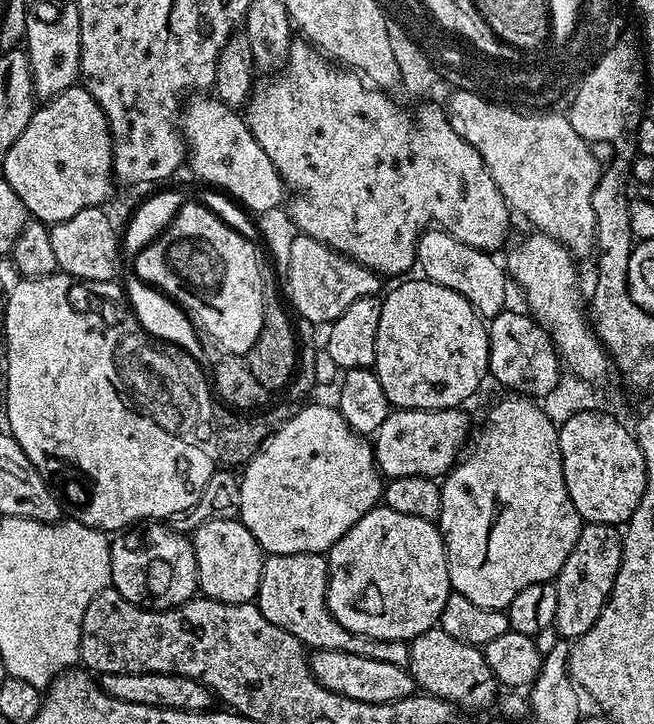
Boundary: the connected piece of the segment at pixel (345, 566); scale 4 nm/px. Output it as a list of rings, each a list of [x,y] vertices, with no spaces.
[[[383,506],[371,508],[355,526],[350,530],[346,530],[346,534],[342,534],[342,538],[338,538],[336,545],[329,548],[326,553],[326,606],[330,610],[330,614],[339,624],[346,626],[346,630],[368,636],[371,640],[403,640],[410,642],[418,634],[437,627],[440,623],[442,606],[446,606],[446,598],[451,591],[448,552],[444,549],[444,538],[440,535],[439,527],[430,520],[410,518],[410,514],[398,514],[398,510],[390,510]]]

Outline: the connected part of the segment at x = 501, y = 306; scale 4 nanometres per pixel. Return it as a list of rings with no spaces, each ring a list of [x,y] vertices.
[[[429,228],[428,231],[420,235],[420,241],[416,247],[416,264],[421,268],[423,279],[432,280],[438,286],[446,286],[450,290],[454,290],[458,294],[462,294],[462,298],[466,298],[466,302],[470,302],[470,306],[485,321],[492,321],[499,312],[505,311],[508,300],[508,284],[509,277],[506,275],[505,269],[496,261],[495,255],[483,252],[480,248],[474,246],[466,246],[466,242],[458,242],[458,238],[454,238],[450,233],[444,232],[440,228]]]

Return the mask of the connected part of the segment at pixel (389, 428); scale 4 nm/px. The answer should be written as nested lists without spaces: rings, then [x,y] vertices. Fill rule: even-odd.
[[[398,408],[389,411],[386,422],[374,434],[376,465],[385,477],[431,476],[443,478],[461,459],[460,447],[468,440],[468,416],[460,408],[422,410]]]

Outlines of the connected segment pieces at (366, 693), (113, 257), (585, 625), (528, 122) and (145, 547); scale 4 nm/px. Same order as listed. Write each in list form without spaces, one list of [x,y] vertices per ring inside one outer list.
[[[322,650],[311,653],[310,663],[314,678],[323,688],[346,698],[354,698],[358,702],[385,704],[391,700],[406,698],[417,691],[416,681],[407,667],[390,666],[390,662],[378,662],[374,658],[342,650]]]
[[[103,207],[78,210],[74,218],[66,218],[50,227],[50,243],[58,258],[58,269],[80,280],[115,281],[116,267],[122,261],[122,240]]]
[[[585,523],[578,534],[578,542],[574,542],[574,550],[570,550],[570,558],[562,566],[554,581],[558,594],[558,610],[554,627],[560,631],[563,639],[572,642],[576,637],[586,634],[590,626],[602,614],[608,595],[612,593],[614,578],[620,569],[622,558],[622,532],[614,524]]]
[[[469,90],[449,91],[446,96],[446,111],[452,129],[465,140],[475,155],[482,158],[482,162],[488,167],[488,173],[504,196],[504,201],[517,217],[525,216],[533,224],[531,227],[535,231],[566,246],[573,257],[593,255],[596,228],[592,201],[602,164],[596,161],[596,156],[592,153],[593,145],[582,139],[574,126],[570,126],[567,115],[560,113],[559,116],[552,112],[554,110],[517,110],[507,103],[497,103],[488,96],[480,96]]]
[[[148,526],[140,533],[128,530],[113,535],[110,540],[111,587],[122,594],[126,602],[149,610],[176,608],[193,599],[200,586],[191,539],[164,527],[168,526]]]

